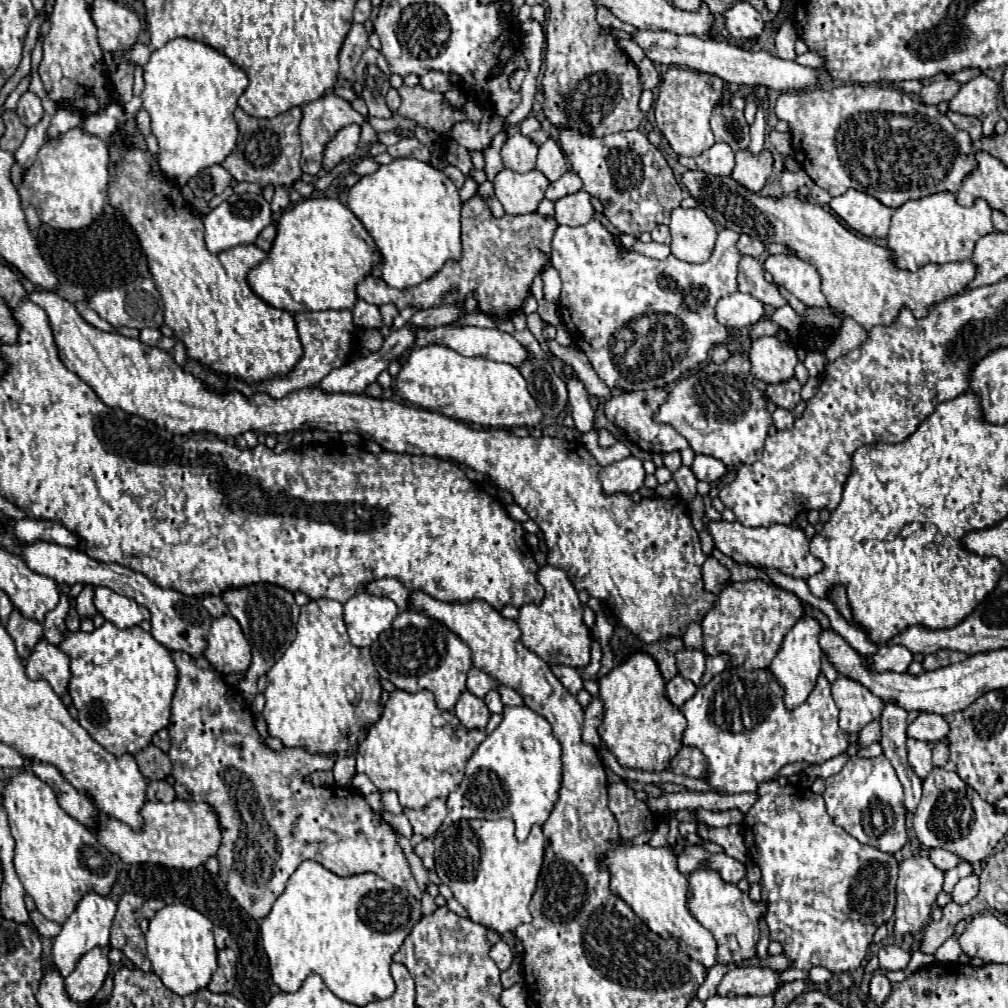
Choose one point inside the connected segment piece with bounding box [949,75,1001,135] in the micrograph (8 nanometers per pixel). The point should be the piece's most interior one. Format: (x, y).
(980, 97)

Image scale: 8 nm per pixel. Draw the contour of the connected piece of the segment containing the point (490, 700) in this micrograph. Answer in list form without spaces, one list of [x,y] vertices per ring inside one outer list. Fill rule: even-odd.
[[[493,689],[493,691],[489,691],[487,695],[485,695],[485,705],[487,705],[487,709],[491,711],[491,713],[501,713],[503,711],[503,703],[501,703],[501,699],[499,699],[499,693]]]

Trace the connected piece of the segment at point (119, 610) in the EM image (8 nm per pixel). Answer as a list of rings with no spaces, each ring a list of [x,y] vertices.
[[[109,587],[95,589],[95,607],[107,621],[115,623],[119,629],[139,625],[141,621],[151,617],[147,607],[139,605],[135,599],[111,591]]]

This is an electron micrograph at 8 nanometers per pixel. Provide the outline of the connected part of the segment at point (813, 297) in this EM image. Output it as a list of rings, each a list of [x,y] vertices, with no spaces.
[[[771,255],[765,261],[765,269],[773,275],[777,285],[783,285],[807,307],[827,307],[827,299],[821,293],[819,273],[811,267],[811,263],[795,255]]]

